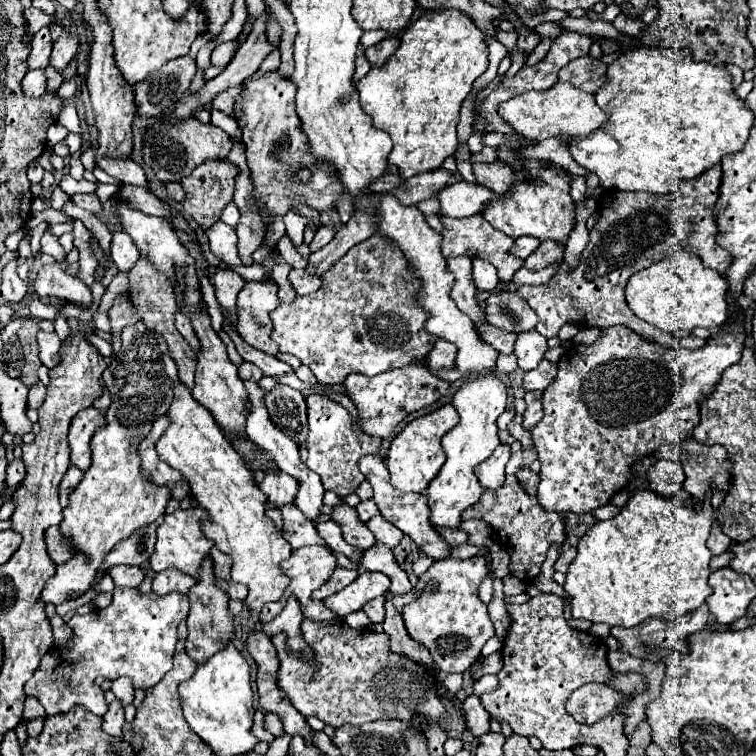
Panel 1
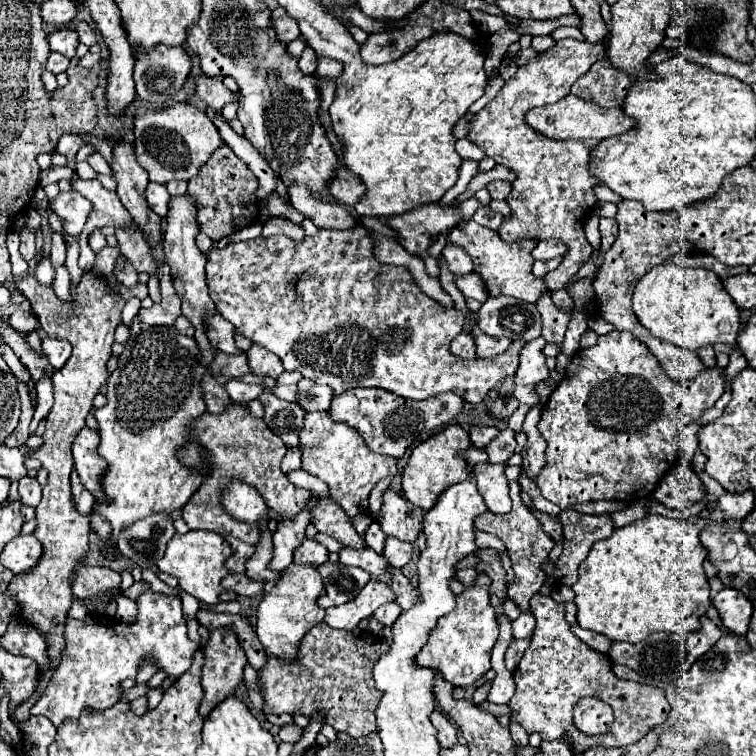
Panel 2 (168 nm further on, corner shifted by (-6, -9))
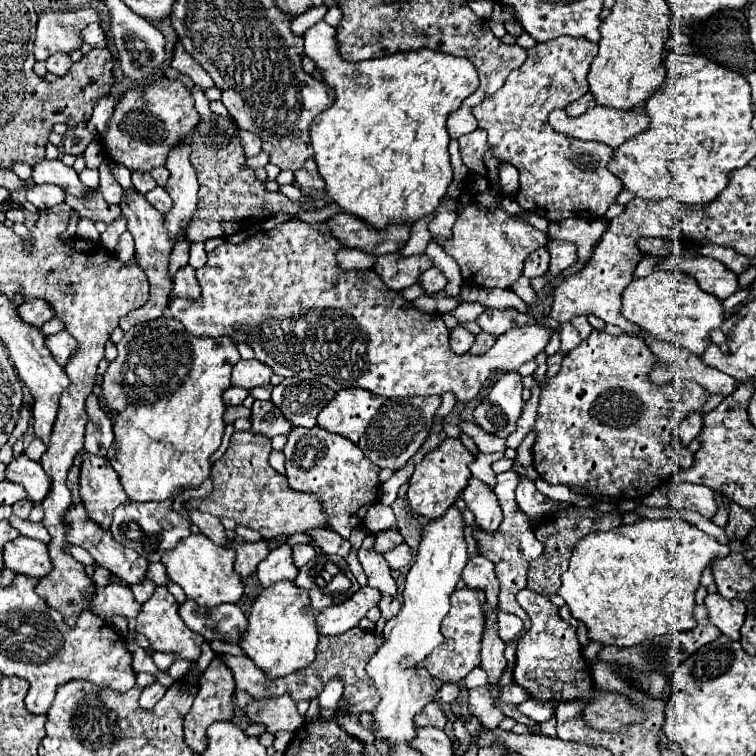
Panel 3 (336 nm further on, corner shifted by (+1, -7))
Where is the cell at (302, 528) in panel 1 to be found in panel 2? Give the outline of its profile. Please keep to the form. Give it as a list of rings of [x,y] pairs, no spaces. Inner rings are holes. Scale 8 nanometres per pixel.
[[[305,538],[303,544],[295,550],[295,564],[309,564],[309,566],[321,566],[323,562],[327,562],[327,548],[321,546],[315,540]]]

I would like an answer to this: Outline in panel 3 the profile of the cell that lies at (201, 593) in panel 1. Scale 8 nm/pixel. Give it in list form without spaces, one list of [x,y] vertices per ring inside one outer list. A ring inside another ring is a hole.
[[[218,654],[218,658],[214,658],[210,662],[210,666],[200,674],[198,678],[200,682],[200,690],[194,698],[194,704],[188,712],[188,716],[184,718],[184,732],[186,732],[186,744],[194,750],[194,752],[202,752],[202,748],[206,748],[206,728],[212,722],[218,720],[232,720],[234,716],[234,704],[232,704],[232,694],[234,694],[234,676],[232,670],[228,670],[228,666],[224,664],[224,656]]]

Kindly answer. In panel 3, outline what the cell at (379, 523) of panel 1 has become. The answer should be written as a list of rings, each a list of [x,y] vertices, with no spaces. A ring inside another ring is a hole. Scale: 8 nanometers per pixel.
[[[402,542],[400,546],[388,550],[388,552],[384,554],[384,558],[386,558],[386,562],[388,562],[388,566],[390,566],[392,570],[398,570],[398,568],[406,566],[406,564],[412,560],[412,548],[410,548],[406,542]]]

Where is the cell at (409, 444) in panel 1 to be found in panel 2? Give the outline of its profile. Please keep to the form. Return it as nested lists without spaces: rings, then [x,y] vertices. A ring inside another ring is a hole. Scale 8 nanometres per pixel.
[[[451,424],[445,430],[441,430],[439,434],[431,436],[423,444],[419,444],[417,448],[413,448],[409,464],[403,470],[403,494],[405,494],[405,498],[423,510],[431,510],[443,490],[469,478],[471,470],[463,458],[463,452],[469,446],[471,446],[471,440],[469,440],[467,432],[459,424]]]

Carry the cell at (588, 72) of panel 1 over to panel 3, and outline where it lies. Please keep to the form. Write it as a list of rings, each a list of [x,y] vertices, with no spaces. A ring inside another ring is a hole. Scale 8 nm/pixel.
[[[588,90],[582,98],[570,102],[570,104],[566,106],[566,114],[568,114],[568,116],[580,116],[580,114],[584,114],[586,110],[590,110],[590,108],[594,108],[594,106],[596,106],[596,100],[592,100],[592,92]]]

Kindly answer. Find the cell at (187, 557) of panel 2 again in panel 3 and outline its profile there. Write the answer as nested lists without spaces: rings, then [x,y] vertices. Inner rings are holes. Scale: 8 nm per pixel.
[[[190,534],[186,538],[182,538],[176,548],[164,552],[162,560],[166,566],[166,572],[170,576],[172,582],[176,582],[186,598],[196,600],[196,604],[212,608],[224,602],[238,602],[242,592],[244,592],[244,584],[240,580],[238,574],[234,574],[234,550],[232,548],[222,548],[212,544],[212,540],[208,540],[208,536],[204,534]]]

